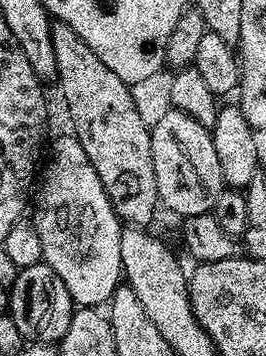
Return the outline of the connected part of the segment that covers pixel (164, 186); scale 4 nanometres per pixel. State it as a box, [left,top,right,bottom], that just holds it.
[150,107,225,218]

